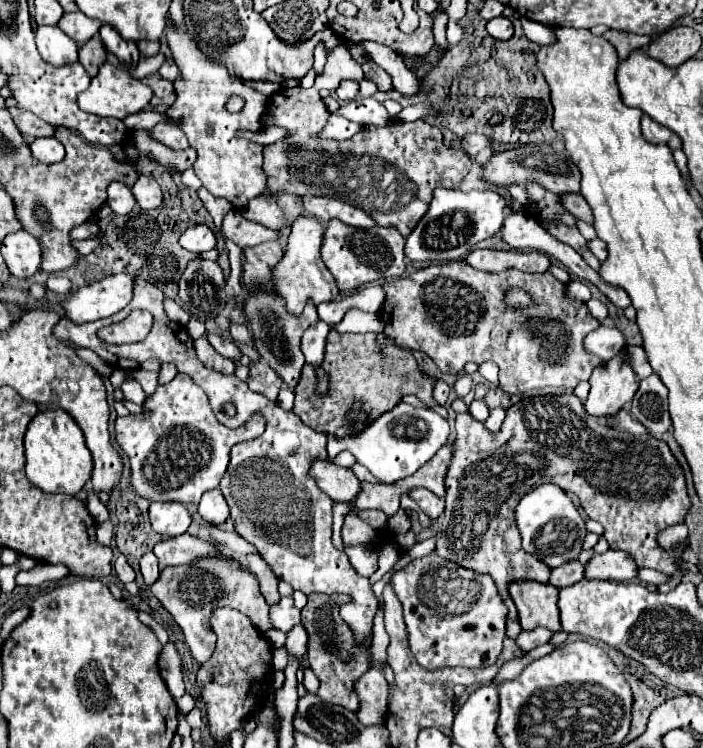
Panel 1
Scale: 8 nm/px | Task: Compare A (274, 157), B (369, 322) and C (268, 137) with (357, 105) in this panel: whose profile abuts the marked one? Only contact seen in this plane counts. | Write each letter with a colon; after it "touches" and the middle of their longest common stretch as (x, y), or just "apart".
A: touches (377, 126)
B: apart
C: apart

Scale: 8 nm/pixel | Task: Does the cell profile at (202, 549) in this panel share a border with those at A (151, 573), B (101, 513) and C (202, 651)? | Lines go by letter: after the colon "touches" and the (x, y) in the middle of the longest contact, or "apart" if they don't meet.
A: touches (156, 557)
B: apart
C: touches (191, 561)

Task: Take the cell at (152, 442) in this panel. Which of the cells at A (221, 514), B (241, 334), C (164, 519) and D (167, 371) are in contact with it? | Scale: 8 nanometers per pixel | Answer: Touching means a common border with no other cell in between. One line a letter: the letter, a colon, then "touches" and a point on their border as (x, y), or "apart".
A: touches (206, 492)
B: apart
C: touches (167, 501)
D: touches (170, 380)

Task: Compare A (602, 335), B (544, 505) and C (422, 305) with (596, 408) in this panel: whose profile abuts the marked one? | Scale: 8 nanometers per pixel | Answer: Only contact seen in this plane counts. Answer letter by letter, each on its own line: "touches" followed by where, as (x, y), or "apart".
A: touches (615, 355)
B: apart
C: touches (593, 369)

